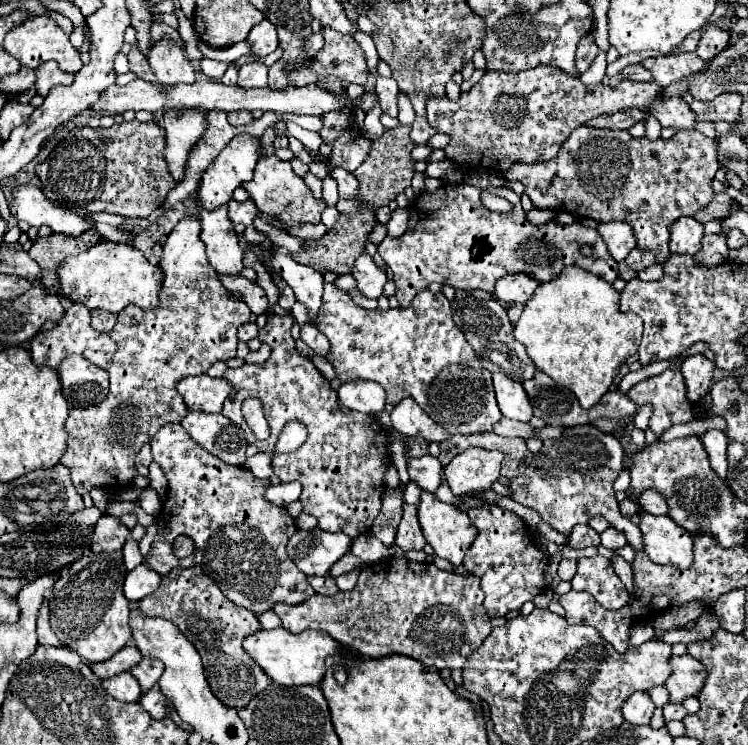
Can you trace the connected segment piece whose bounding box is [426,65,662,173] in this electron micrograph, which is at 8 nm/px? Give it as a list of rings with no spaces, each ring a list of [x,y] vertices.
[[[540,65],[536,69],[528,69],[524,73],[504,73],[504,71],[486,71],[482,81],[474,85],[468,93],[462,93],[458,101],[450,101],[448,97],[430,97],[426,101],[428,123],[438,131],[450,137],[444,153],[448,161],[454,161],[464,167],[482,167],[494,169],[498,173],[506,173],[514,163],[540,163],[556,159],[562,143],[570,137],[570,133],[588,123],[594,117],[616,113],[624,107],[642,107],[646,109],[652,99],[662,93],[662,87],[656,83],[636,83],[636,81],[620,81],[620,85],[610,87],[604,83],[584,85],[578,77],[564,73],[562,69]]]

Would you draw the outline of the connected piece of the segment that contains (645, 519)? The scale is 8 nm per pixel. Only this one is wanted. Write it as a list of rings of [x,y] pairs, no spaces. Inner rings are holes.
[[[640,513],[640,531],[646,555],[660,565],[686,569],[692,563],[692,535],[676,525],[668,515]]]

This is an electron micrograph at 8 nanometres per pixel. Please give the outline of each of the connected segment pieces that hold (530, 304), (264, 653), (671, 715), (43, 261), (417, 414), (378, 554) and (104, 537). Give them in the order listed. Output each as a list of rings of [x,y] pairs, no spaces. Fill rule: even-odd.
[[[564,267],[564,273],[556,281],[548,281],[536,287],[534,295],[526,301],[520,321],[514,327],[516,339],[526,347],[528,357],[536,363],[536,367],[550,375],[558,385],[572,391],[578,397],[582,409],[590,409],[600,401],[600,397],[610,389],[614,377],[618,375],[620,365],[638,351],[642,321],[634,313],[622,315],[618,309],[618,299],[620,293],[602,277],[584,269]]]
[[[278,627],[278,629],[272,629],[272,631],[260,631],[260,633],[254,633],[254,635],[246,637],[244,639],[244,651],[248,655],[252,655],[252,659],[258,661],[258,665],[268,673],[268,677],[274,683],[288,685],[288,687],[290,685],[320,685],[320,681],[324,677],[324,671],[326,671],[324,659],[328,655],[346,657],[346,667],[344,665],[334,667],[338,683],[342,685],[348,679],[348,665],[360,655],[360,653],[352,651],[350,647],[340,645],[336,639],[332,639],[324,631],[302,631],[302,633],[294,635],[284,627]]]
[[[668,703],[668,705],[664,705],[664,719],[666,721],[672,721],[672,719],[682,721],[686,715],[688,715],[688,711],[680,703]]]
[[[92,231],[82,233],[78,237],[64,237],[64,235],[52,233],[50,237],[44,237],[44,239],[38,237],[32,243],[32,249],[28,251],[28,255],[42,269],[40,283],[48,285],[46,289],[54,289],[56,285],[60,285],[60,281],[56,281],[56,267],[60,265],[60,261],[64,261],[64,257],[68,255],[82,253],[96,243],[98,243],[98,235]]]
[[[404,399],[400,401],[392,413],[392,427],[402,433],[402,435],[408,435],[408,437],[414,437],[414,435],[420,435],[424,437],[426,441],[444,441],[450,437],[450,433],[446,429],[442,429],[440,425],[436,425],[418,405],[414,399]]]
[[[370,533],[360,535],[350,543],[350,551],[360,559],[365,565],[375,565],[381,563],[388,557],[388,547],[372,537]]]
[[[101,517],[94,526],[92,551],[120,551],[130,537],[130,531],[117,517]]]

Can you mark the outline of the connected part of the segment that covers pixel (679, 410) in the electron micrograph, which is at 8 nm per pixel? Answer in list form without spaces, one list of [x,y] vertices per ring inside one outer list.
[[[664,371],[658,377],[646,379],[628,391],[628,397],[638,405],[652,403],[654,415],[650,429],[660,437],[676,423],[688,423],[694,419],[694,405],[684,397],[684,377],[680,371]]]

